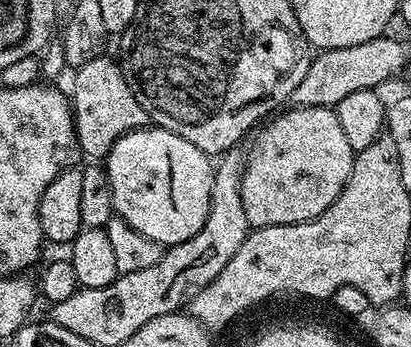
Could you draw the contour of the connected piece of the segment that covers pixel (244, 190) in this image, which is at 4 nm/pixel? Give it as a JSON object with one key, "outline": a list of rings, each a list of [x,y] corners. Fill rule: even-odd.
{"outline":[[[287,107],[258,134],[258,141],[248,148],[240,186],[244,214],[248,214],[251,229],[303,224],[324,214],[344,190],[356,155],[352,146],[348,146],[348,138],[340,127],[340,118],[336,118],[334,108]]]}

